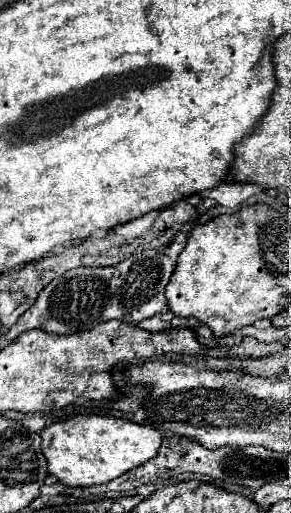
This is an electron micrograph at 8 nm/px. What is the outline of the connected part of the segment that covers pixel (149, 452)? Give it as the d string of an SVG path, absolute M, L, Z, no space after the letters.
M75 415L45 427L41 431L41 439L41 451L47 459L49 473L55 475L63 485L71 487L107 483L153 459L163 441L157 429L113 415Z

